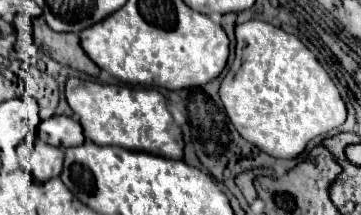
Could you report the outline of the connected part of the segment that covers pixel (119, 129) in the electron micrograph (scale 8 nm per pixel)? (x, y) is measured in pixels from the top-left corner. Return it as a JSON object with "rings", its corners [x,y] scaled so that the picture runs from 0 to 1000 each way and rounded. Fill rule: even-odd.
{"rings":[[[188,363],[183,465],[205,530],[222,540],[233,633],[277,679],[332,679],[449,735],[499,744],[510,726],[504,605],[460,502],[454,447],[427,409],[374,409],[352,395],[280,391],[266,372]]]}

